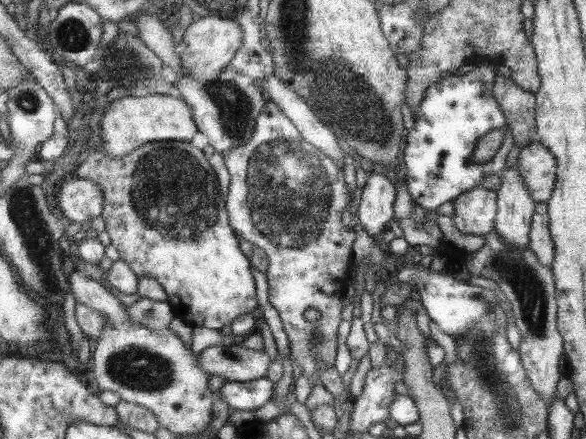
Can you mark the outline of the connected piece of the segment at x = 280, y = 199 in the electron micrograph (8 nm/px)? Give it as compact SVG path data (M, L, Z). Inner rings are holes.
M266 101L264 107L259 111L256 116L255 128L251 138L246 143L238 145L238 147L230 148L223 151L223 162L227 167L230 174L229 194L227 197L227 209L231 214L231 224L235 226L236 231L244 238L256 247L259 247L266 253L269 259L269 266L267 272L267 283L269 289L269 301L277 309L281 321L284 325L285 332L287 333L290 341L291 357L293 365L302 368L302 375L307 375L313 380L312 391L310 397L305 402L306 408L310 411L310 415L314 411L314 408L320 407L320 405L334 405L334 397L329 393L319 378L319 365L326 364L327 366L334 366L334 357L336 357L336 331L338 331L338 325L342 321L342 297L344 297L344 287L348 283L346 281L346 271L348 267L352 265L352 253L350 253L350 245L354 241L354 237L357 235L354 231L346 229L342 225L342 213L344 213L344 207L348 205L348 191L346 191L346 183L344 183L344 175L342 171L336 167L337 163L332 161L331 157L328 157L321 149L316 148L312 144L308 143L300 134L296 126L291 122L291 118L283 112L274 102ZM306 309L317 309L320 311L320 318L315 322L309 322L304 318L304 311Z

